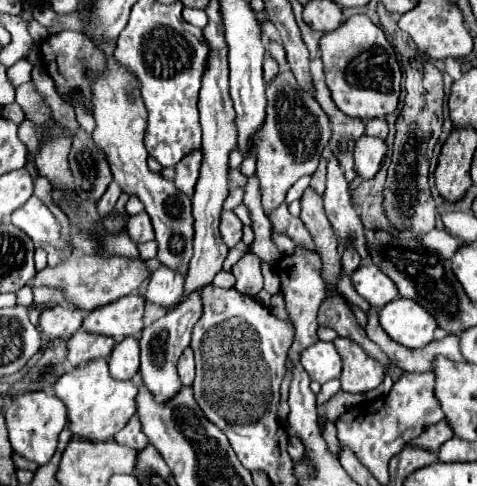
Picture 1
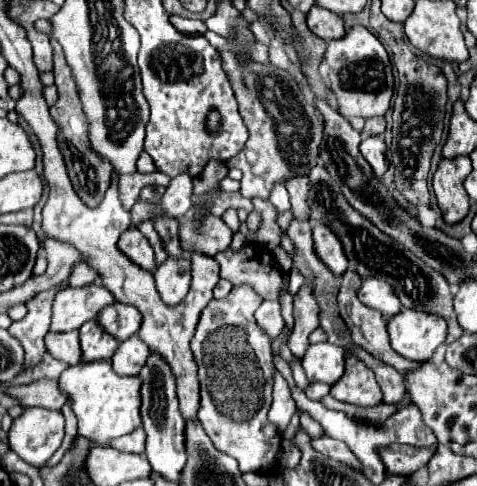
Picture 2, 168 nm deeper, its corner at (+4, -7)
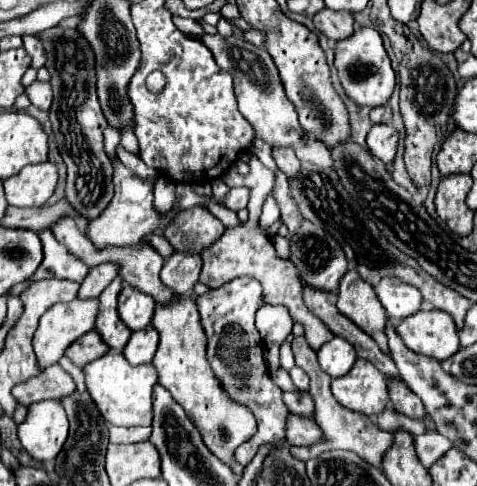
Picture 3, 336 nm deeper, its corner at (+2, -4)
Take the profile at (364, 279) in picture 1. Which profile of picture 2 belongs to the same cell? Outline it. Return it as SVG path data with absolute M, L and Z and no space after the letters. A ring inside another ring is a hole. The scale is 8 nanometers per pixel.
M364 280L362 288L360 288L360 300L366 306L382 312L386 318L396 316L402 308L402 304L400 304L398 296L394 294L392 286L384 284L380 280Z

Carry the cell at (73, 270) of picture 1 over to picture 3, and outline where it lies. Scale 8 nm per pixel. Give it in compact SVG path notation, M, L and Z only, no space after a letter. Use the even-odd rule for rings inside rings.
M76 297L74 301L52 305L42 315L40 325L36 329L36 335L34 335L34 351L36 351L36 357L38 357L38 363L40 363L42 369L58 363L58 359L64 355L66 347L72 341L76 341L86 331L94 329L94 319L96 319L96 313L98 313L98 303L100 303L98 299L80 299L80 297Z

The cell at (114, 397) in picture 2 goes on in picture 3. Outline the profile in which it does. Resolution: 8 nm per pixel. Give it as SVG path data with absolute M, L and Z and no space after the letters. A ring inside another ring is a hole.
M108 351L106 355L84 365L82 371L86 377L88 393L102 413L104 421L118 427L138 427L152 423L152 387L158 381L158 373L152 363L132 367L122 353Z

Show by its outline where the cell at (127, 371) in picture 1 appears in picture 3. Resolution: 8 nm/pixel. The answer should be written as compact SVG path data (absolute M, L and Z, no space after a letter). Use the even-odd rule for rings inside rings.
M148 325L146 329L132 333L128 345L124 347L124 357L130 365L152 363L156 347L158 347L158 331L152 325Z

